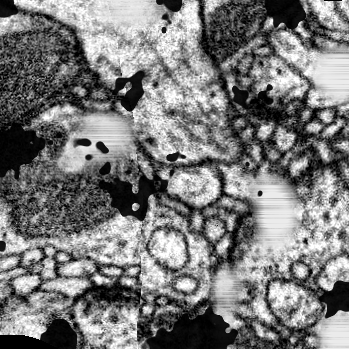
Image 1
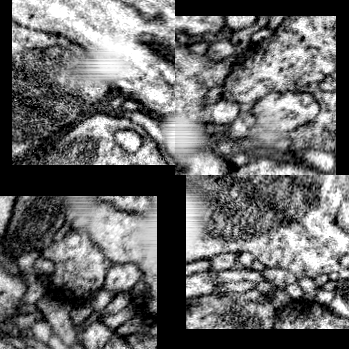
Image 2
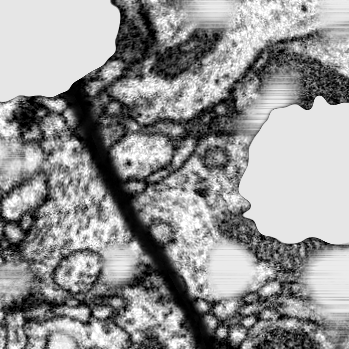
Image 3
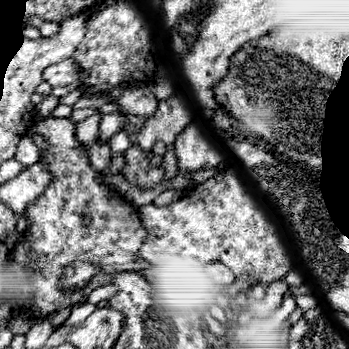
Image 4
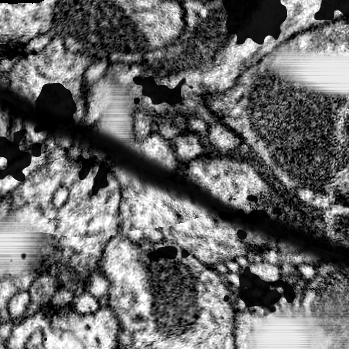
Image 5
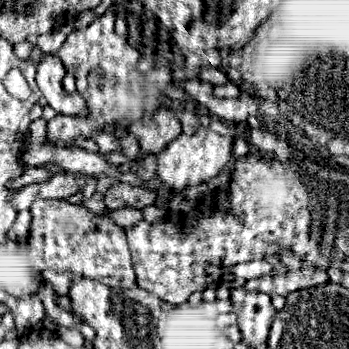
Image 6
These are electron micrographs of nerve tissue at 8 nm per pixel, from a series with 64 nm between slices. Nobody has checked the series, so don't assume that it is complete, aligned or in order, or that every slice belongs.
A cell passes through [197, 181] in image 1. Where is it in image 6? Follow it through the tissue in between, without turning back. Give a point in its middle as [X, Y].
[189, 161]

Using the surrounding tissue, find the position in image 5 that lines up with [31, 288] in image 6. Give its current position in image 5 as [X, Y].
[49, 262]

